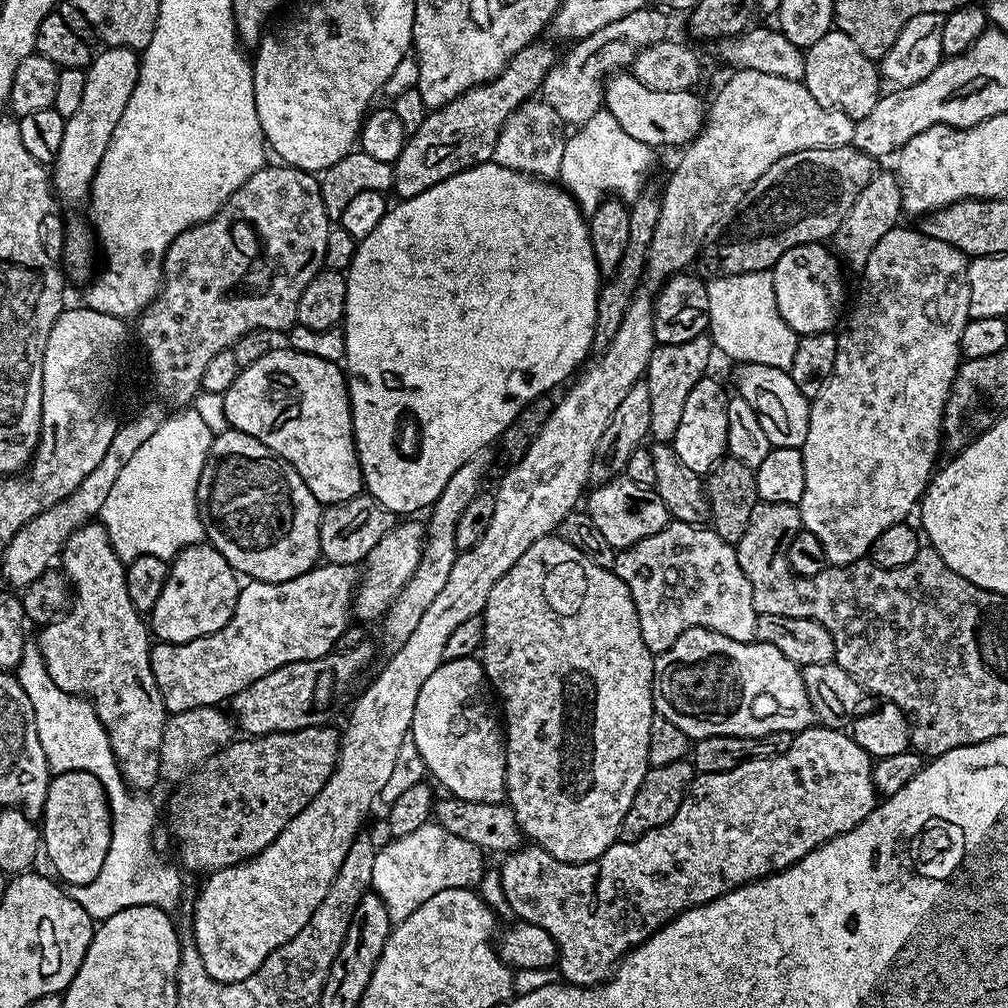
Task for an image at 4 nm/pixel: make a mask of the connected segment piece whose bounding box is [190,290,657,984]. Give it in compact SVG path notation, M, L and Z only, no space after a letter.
M647 290L637 292L636 297L632 299L630 306L626 310L626 314L622 318L622 326L618 326L618 334L614 334L614 338L608 343L607 348L603 349L603 351L597 355L600 357L598 357L596 361L593 359L591 363L575 377L575 380L577 379L576 385L574 385L564 397L559 397L559 399L556 400L556 408L550 414L546 426L542 426L542 434L538 434L538 438L534 438L534 442L530 442L530 450L526 450L526 454L522 459L516 464L511 465L511 467L505 471L508 473L501 478L500 489L495 489L494 492L496 498L494 502L494 518L490 518L490 526L486 526L486 534L482 534L482 538L478 538L478 542L473 548L463 549L463 551L459 553L454 562L454 566L451 567L450 578L447 579L446 586L439 591L438 598L434 599L434 602L430 603L430 606L427 607L425 614L419 619L418 626L415 627L414 632L410 634L410 638L402 643L398 651L391 653L391 655L387 657L389 660L385 662L384 669L369 682L368 689L357 698L356 705L353 706L352 713L348 716L348 729L343 729L342 732L342 739L340 741L340 761L337 762L336 769L330 774L326 786L322 786L322 790L305 806L302 810L302 814L298 814L293 818L286 826L286 830L282 830L282 834L278 834L278 838L274 838L274 842L270 842L270 846L266 846L266 850L262 850L257 856L253 856L251 860L245 860L242 864L235 864L229 868L223 868L222 870L213 872L205 879L208 881L205 882L204 889L197 894L196 905L192 908L192 929L190 929L190 935L198 950L198 954L202 958L202 966L206 966L206 974L210 974L210 978L214 978L218 982L226 982L227 984L242 982L246 978L250 978L250 974L254 974L260 969L262 962L266 962L266 958L271 952L278 950L278 946L290 942L290 938L294 938L294 934L298 934L298 930L302 930L302 926L306 926L306 922L310 922L314 910L318 910L322 898L326 898L326 894L330 890L330 886L334 882L334 878L338 874L338 870L342 866L342 862L346 858L346 854L350 850L353 840L361 835L362 828L360 828L360 823L364 820L364 812L370 811L372 803L376 804L377 801L379 801L380 791L382 790L382 786L388 781L390 773L393 771L393 763L395 759L397 759L398 750L401 749L405 735L412 731L414 706L418 706L418 693L422 691L422 686L426 683L426 678L430 678L430 674L434 674L434 670L438 670L438 666L445 661L444 651L446 650L446 642L450 639L450 634L454 634L454 629L458 626L462 626L462 622L466 622L466 618L474 618L475 616L481 615L486 606L486 598L490 598L490 590L494 590L494 582L498 582L498 578L502 578L502 574L506 574L506 570L510 570L510 566L514 566L514 562L518 562L518 558L522 558L522 554L526 554L526 550L530 550L530 546L534 546L534 542L538 542L538 538L553 535L553 533L559 529L562 518L566 518L566 514L573 512L577 505L579 505L576 504L579 500L581 503L582 497L585 495L586 489L590 484L588 479L590 466L594 458L594 450L598 450L598 442L602 439L602 433L606 430L606 426L610 426L610 418L614 418L614 410L618 410L622 398L626 398L627 392L630 391L630 386L641 383L642 377L648 370L650 354L657 346L656 335L654 334L653 303L654 296L651 291L649 293Z

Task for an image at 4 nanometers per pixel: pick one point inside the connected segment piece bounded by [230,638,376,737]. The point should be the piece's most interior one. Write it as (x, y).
(299, 695)

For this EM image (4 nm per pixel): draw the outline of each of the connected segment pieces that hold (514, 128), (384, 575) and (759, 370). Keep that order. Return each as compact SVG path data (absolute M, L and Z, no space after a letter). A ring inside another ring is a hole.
M529 98L518 106L518 110L514 110L514 114L510 114L506 126L502 126L492 160L515 172L527 172L529 176L551 181L559 177L565 139L566 125L547 101Z
M416 518L401 520L404 520L401 524L400 521L393 523L391 530L382 534L382 542L378 542L378 546L374 546L374 550L370 550L362 562L362 575L352 598L352 616L357 621L379 621L418 569L419 560L423 557L425 525L419 524Z
M740 364L736 372L735 391L758 414L758 422L762 422L762 430L766 430L766 438L773 448L803 449L808 429L809 397L794 386L794 378L783 368L771 368L761 364Z

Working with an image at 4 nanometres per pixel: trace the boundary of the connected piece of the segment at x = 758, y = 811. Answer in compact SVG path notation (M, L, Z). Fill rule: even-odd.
M836 726L803 728L793 735L790 750L786 750L781 756L761 756L754 760L744 760L738 766L727 770L701 771L688 787L682 806L678 806L678 814L674 814L670 822L650 830L632 844L623 842L611 844L598 859L591 860L589 864L567 864L554 858L546 850L535 846L521 846L515 852L507 853L503 857L504 865L500 868L500 888L504 891L504 900L512 907L512 912L516 915L513 917L519 918L525 924L542 926L542 930L546 930L546 934L554 938L558 957L558 976L563 983L577 984L580 988L595 988L596 985L607 981L616 965L636 945L646 942L663 924L673 920L686 909L710 902L730 890L741 888L744 884L751 884L753 880L761 880L764 876L781 872L783 868L789 868L790 865L797 864L802 858L806 858L806 854L810 854L827 840L833 840L836 836L846 834L851 828L858 826L858 822L862 822L869 816L878 803L878 793L872 781L873 763L873 757L869 756L866 750L862 750L862 746L858 746L858 742L854 742L847 731Z

